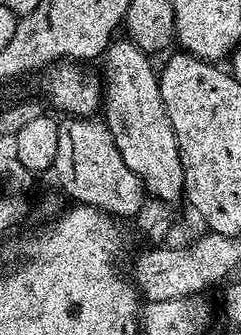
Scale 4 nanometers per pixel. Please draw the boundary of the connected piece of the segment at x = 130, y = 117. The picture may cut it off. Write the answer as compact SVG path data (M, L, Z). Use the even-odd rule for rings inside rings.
M128 37L113 39L103 56L103 121L109 126L115 149L119 149L119 157L123 157L127 169L131 169L131 173L135 173L143 181L146 192L154 199L175 205L179 201L182 202L185 193L185 174L175 129L171 129L171 121L163 105L159 71L156 66L153 68L153 62L154 60L144 51L140 51Z

